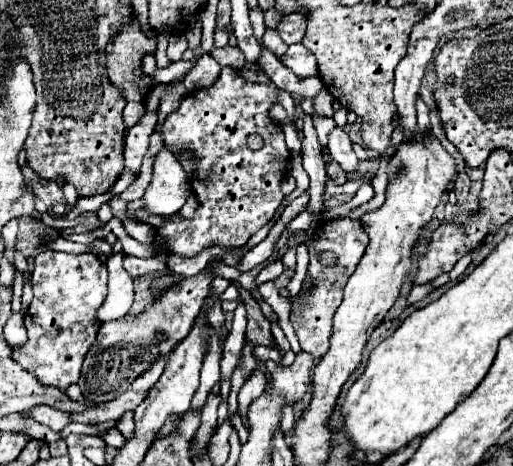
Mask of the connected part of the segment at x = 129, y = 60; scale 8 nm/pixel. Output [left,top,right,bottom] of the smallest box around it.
[107,16,157,100]

